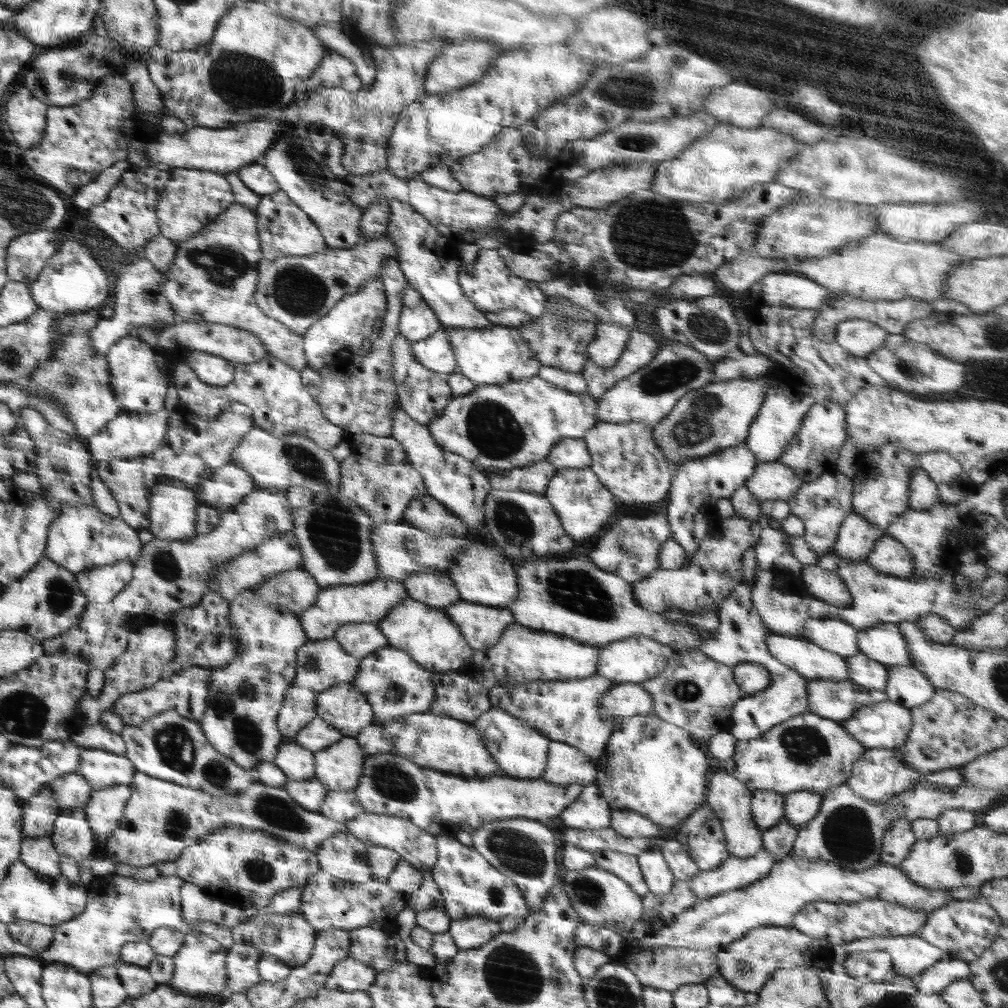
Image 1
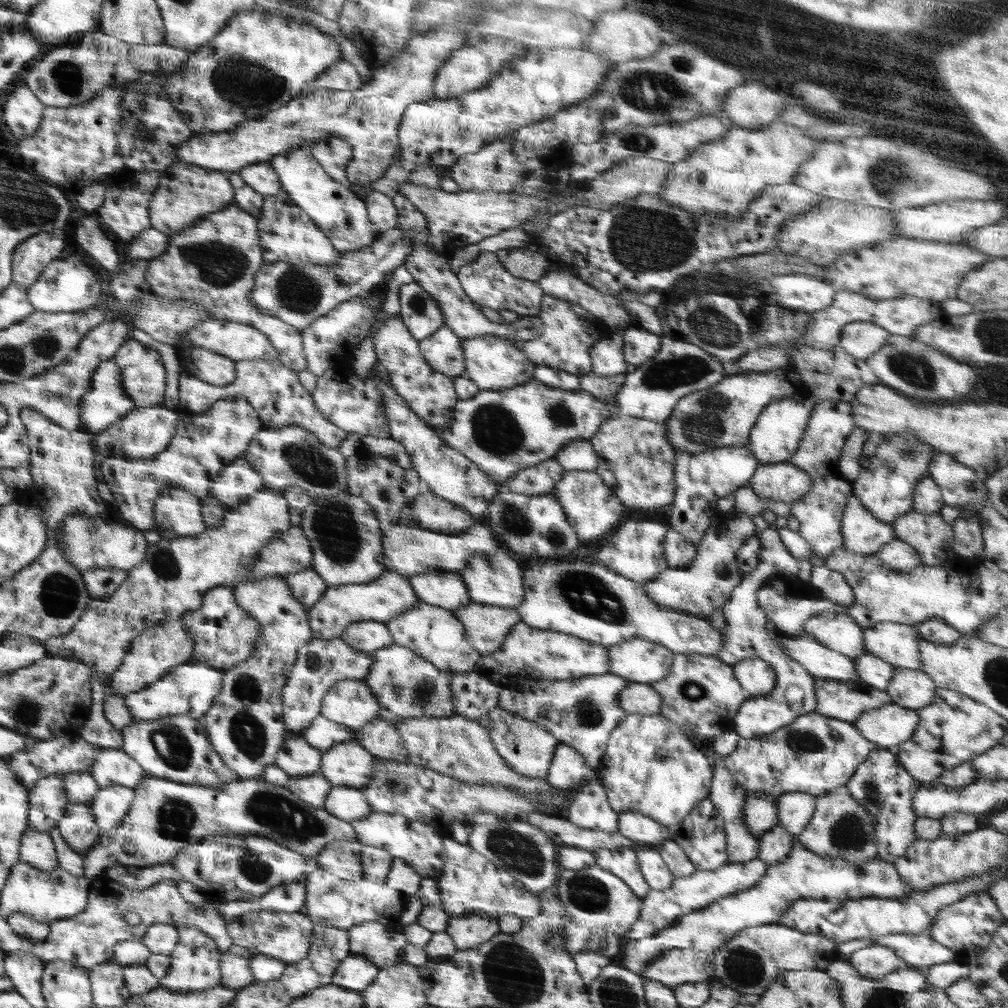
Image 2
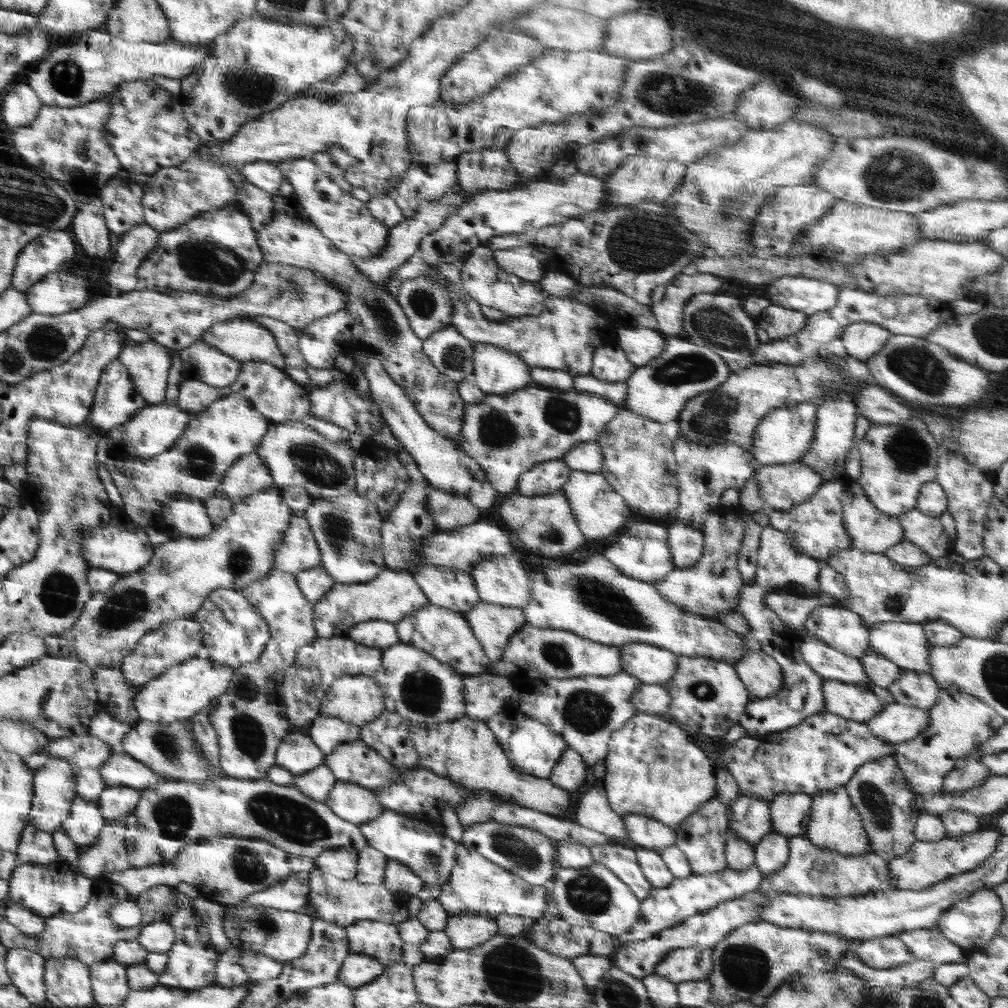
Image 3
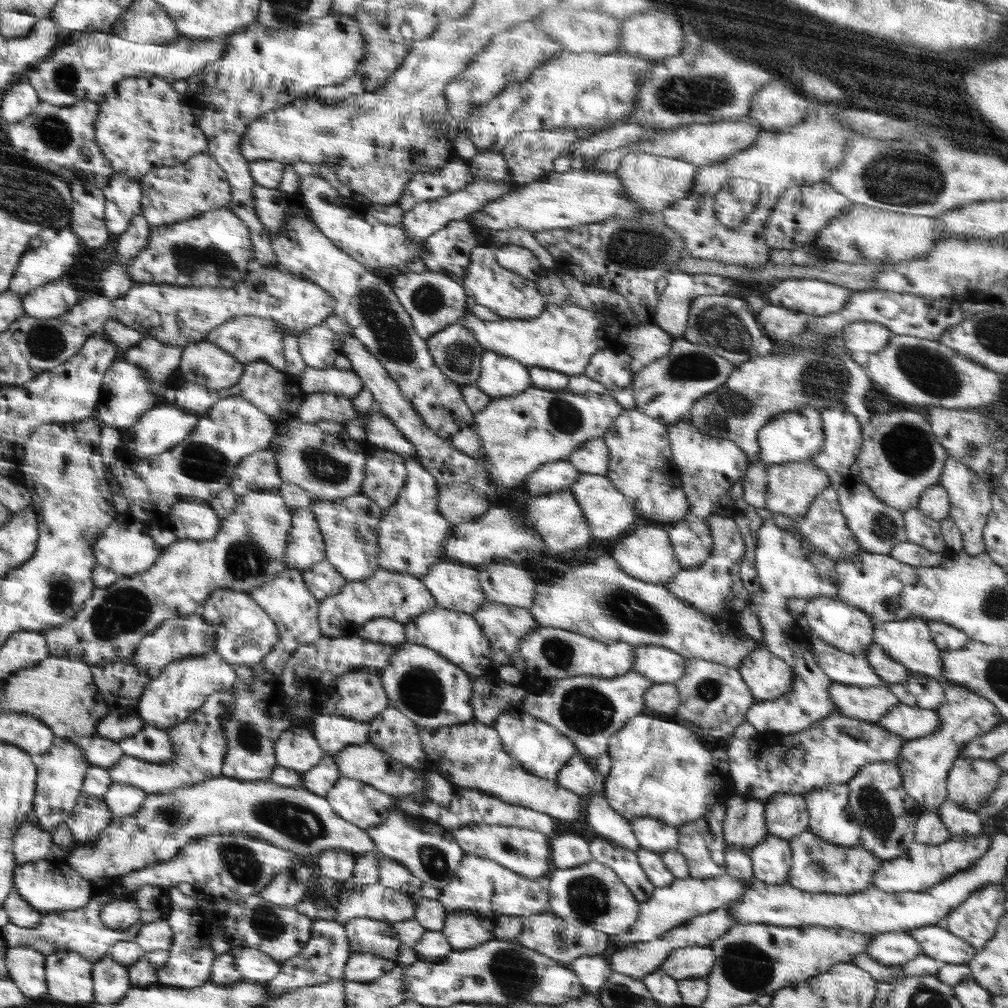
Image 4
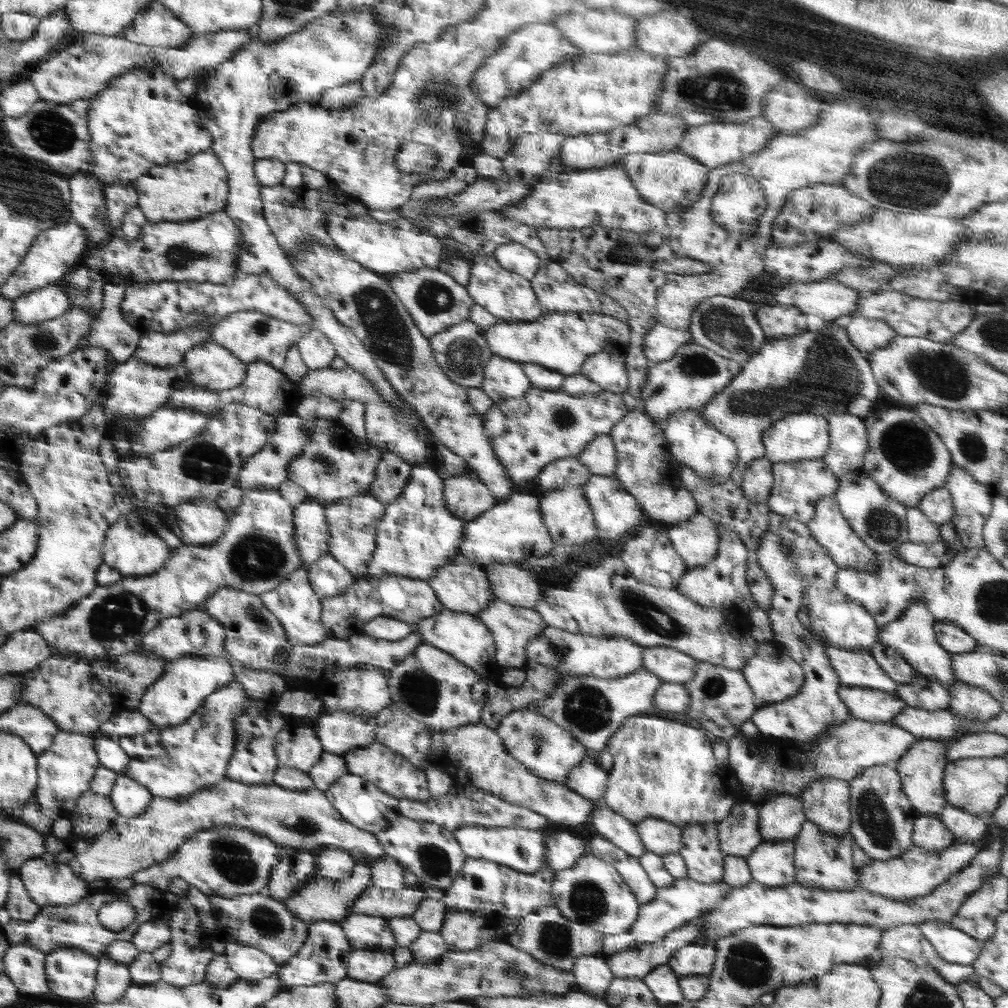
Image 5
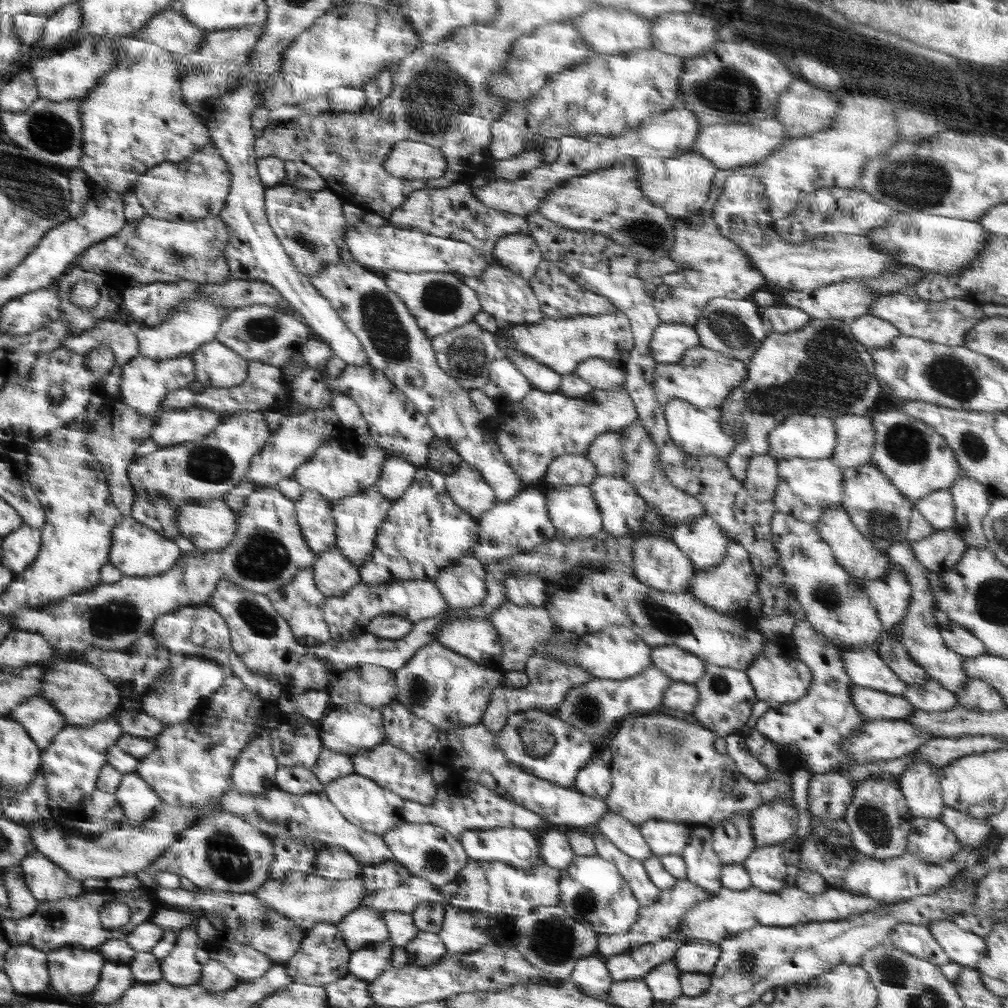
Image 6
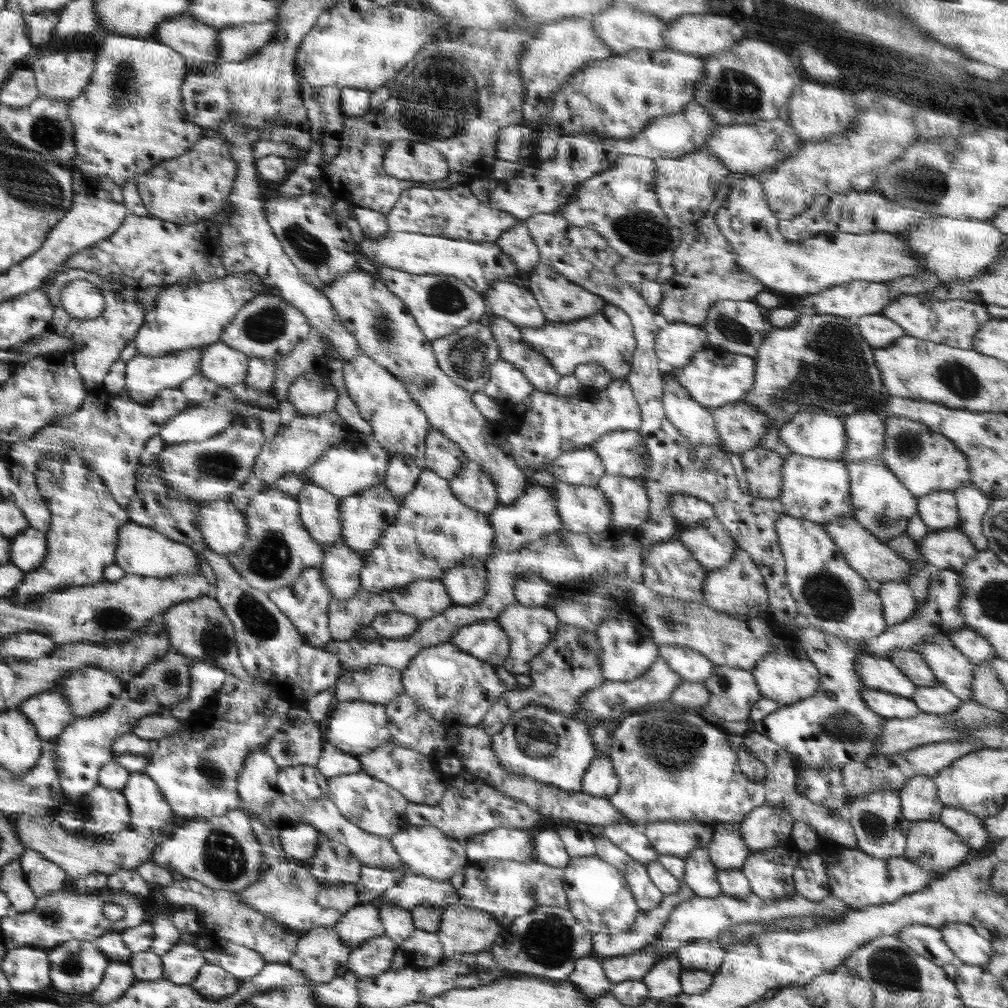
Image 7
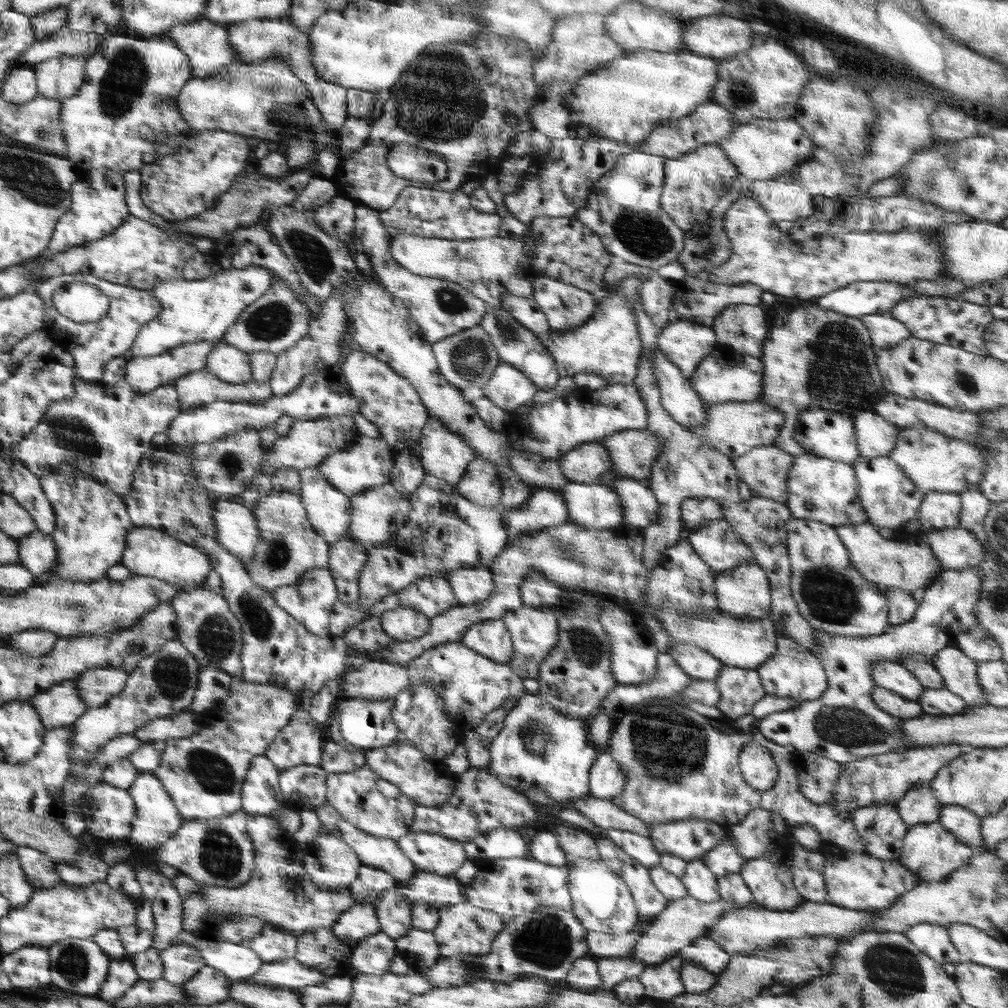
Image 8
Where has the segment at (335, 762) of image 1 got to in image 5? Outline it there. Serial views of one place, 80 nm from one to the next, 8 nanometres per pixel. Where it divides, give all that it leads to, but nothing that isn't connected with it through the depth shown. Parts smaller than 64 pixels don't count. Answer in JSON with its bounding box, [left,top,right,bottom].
[342,742,432,801]

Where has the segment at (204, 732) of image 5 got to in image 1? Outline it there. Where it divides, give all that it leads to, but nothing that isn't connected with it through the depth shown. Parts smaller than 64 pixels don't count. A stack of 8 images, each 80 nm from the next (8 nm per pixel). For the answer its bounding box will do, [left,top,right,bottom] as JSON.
[75,749,138,791]

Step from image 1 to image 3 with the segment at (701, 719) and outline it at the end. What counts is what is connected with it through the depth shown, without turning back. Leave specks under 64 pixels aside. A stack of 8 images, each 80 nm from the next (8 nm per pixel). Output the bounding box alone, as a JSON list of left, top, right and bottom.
[662,655,752,738]

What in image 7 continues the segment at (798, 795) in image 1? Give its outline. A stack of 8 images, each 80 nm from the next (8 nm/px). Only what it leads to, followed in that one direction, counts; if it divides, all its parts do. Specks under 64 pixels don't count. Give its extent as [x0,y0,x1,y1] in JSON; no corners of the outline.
[740,806,794,854]

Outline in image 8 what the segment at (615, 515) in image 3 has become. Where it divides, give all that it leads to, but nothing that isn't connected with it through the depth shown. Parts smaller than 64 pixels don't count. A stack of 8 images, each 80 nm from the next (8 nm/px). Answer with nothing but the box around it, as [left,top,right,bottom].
[611,477,659,529]

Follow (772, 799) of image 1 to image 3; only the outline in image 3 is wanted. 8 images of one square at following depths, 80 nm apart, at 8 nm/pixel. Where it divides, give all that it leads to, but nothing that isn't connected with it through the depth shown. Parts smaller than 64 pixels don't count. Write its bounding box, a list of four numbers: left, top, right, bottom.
[729,795,774,845]

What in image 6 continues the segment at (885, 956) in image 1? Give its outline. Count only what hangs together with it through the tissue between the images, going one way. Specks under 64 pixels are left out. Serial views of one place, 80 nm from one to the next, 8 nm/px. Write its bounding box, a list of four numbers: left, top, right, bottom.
[887,923,950,967]

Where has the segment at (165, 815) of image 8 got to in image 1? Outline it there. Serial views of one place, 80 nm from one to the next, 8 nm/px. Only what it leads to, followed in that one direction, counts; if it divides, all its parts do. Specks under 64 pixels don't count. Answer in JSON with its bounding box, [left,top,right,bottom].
[83,784,131,840]

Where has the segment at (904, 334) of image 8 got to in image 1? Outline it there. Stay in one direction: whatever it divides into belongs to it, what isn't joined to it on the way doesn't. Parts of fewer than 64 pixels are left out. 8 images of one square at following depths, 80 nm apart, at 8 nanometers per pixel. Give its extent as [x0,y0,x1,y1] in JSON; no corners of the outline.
[833,318,890,357]

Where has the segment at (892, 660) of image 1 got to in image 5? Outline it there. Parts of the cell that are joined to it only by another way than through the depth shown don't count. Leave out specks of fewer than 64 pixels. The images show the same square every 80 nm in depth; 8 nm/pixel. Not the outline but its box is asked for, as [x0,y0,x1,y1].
[879,598,958,688]

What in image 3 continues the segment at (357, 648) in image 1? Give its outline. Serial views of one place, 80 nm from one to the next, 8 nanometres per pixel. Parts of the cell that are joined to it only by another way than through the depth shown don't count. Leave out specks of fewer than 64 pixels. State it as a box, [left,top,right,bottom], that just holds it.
[348,620,400,648]

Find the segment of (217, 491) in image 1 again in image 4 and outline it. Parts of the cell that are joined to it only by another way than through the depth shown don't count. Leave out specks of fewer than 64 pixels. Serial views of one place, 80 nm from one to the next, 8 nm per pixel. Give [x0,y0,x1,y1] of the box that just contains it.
[228,447,280,500]

